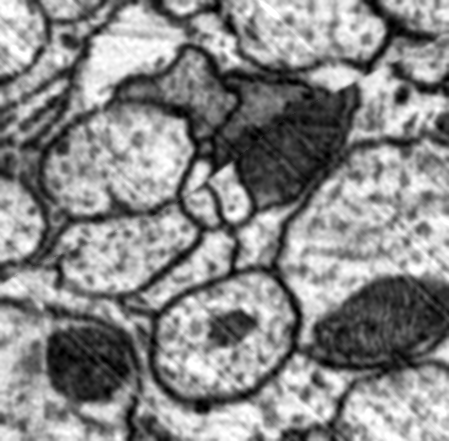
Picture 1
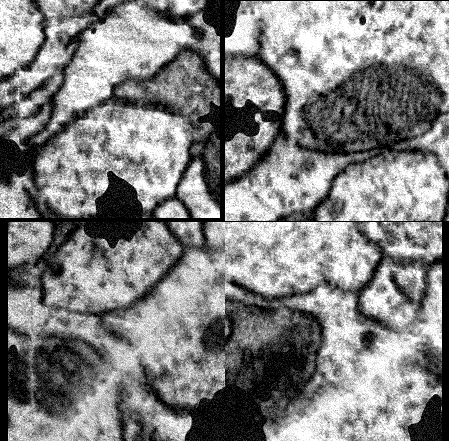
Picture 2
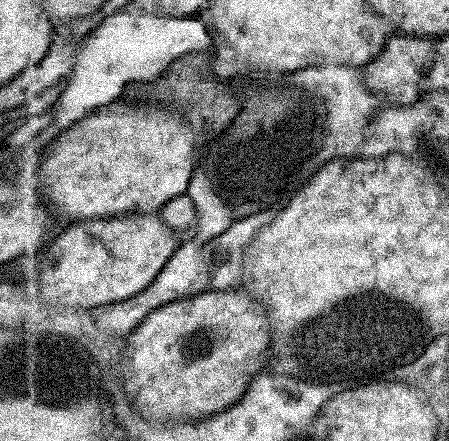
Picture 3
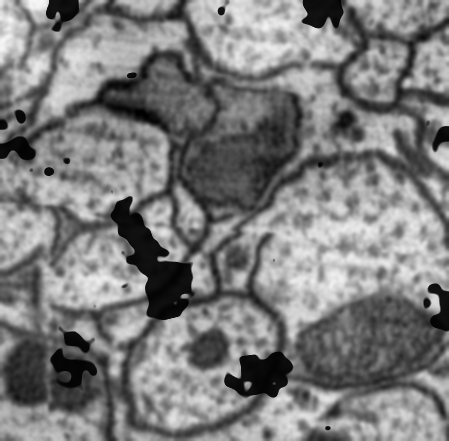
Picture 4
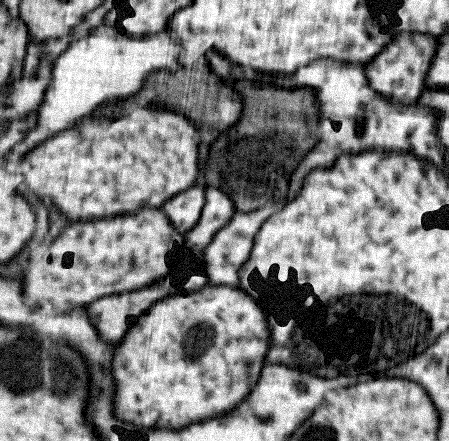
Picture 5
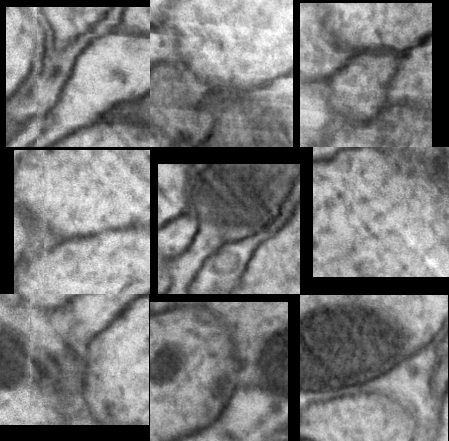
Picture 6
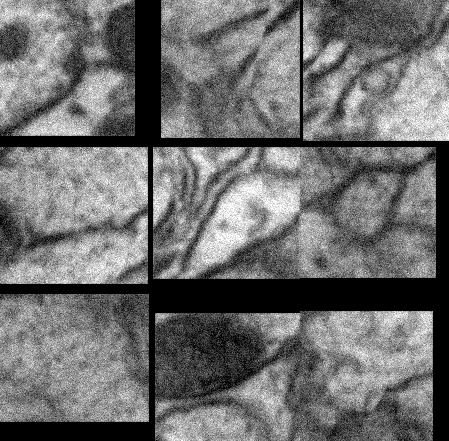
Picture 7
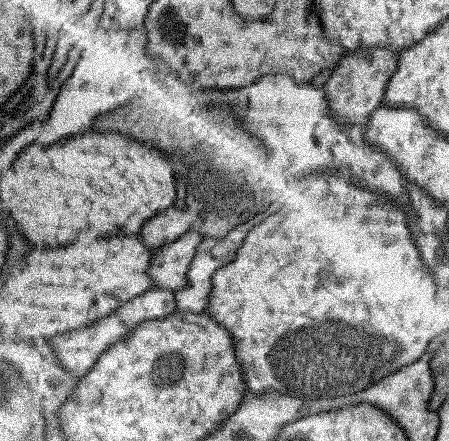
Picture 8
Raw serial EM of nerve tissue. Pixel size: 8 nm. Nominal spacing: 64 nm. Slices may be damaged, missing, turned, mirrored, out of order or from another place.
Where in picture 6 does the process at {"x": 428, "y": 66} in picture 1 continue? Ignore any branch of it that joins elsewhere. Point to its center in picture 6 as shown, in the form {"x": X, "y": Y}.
{"x": 359, "y": 90}

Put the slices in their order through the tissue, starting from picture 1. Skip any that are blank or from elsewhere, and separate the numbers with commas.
1, 2, 3, 4, 5, 6, 7, 8

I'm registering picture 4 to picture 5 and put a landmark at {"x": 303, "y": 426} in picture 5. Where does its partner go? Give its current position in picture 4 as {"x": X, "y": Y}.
{"x": 306, "y": 437}

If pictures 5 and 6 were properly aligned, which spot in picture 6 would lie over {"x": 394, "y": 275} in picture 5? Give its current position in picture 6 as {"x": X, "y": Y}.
{"x": 393, "y": 268}

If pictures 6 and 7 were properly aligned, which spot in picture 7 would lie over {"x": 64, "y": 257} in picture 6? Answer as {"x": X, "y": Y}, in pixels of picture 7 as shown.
{"x": 44, "y": 256}

